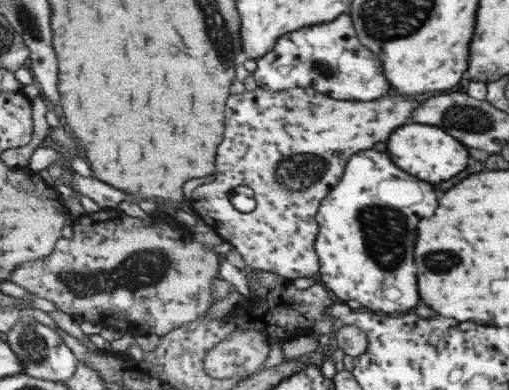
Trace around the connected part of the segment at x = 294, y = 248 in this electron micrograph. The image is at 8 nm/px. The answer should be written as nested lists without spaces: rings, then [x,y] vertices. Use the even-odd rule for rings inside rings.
[[[259,86],[254,91],[245,91],[238,95],[234,94],[232,100],[228,100],[228,124],[226,124],[226,138],[224,144],[220,146],[218,152],[218,164],[216,164],[216,180],[210,184],[204,184],[202,188],[198,186],[192,192],[192,210],[206,221],[210,226],[213,226],[219,233],[222,234],[225,242],[231,244],[242,256],[247,266],[258,268],[260,271],[269,271],[290,280],[302,277],[318,277],[320,272],[319,253],[316,252],[315,242],[319,238],[320,225],[318,215],[323,201],[327,196],[338,186],[340,180],[343,179],[344,172],[347,171],[347,165],[350,163],[352,156],[358,152],[371,149],[377,142],[384,142],[390,132],[402,124],[406,124],[406,120],[410,118],[410,112],[420,104],[422,100],[418,100],[414,95],[398,95],[386,94],[380,99],[369,101],[368,103],[355,100],[336,100],[335,97],[325,95],[312,88],[288,88],[280,92],[268,91]],[[238,186],[250,187],[257,202],[256,208],[252,212],[240,212],[234,208],[232,204],[232,190]]]

